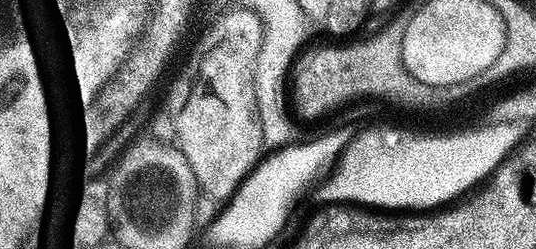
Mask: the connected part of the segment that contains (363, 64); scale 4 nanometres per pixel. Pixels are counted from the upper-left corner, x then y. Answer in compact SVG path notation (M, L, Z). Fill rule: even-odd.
M388 26L388 34L384 34L384 38L376 34L376 42L364 36L364 46L355 40L348 40L344 42L348 50L344 50L340 44L333 44L318 51L312 50L309 54L301 53L290 75L290 102L295 113L300 118L320 118L339 106L344 108L355 103L355 98L384 100L384 90L396 90L396 94L404 94L408 70L402 58L403 40L396 30Z

